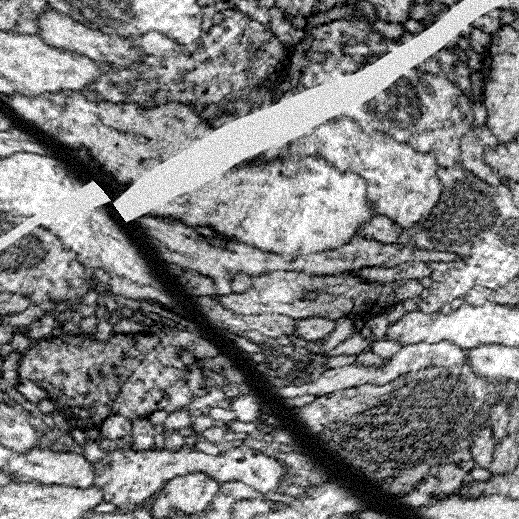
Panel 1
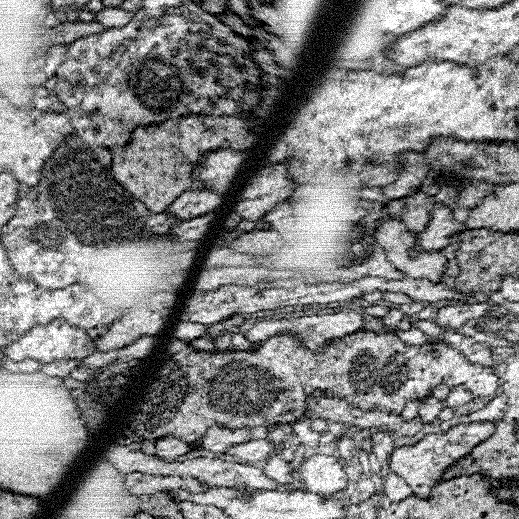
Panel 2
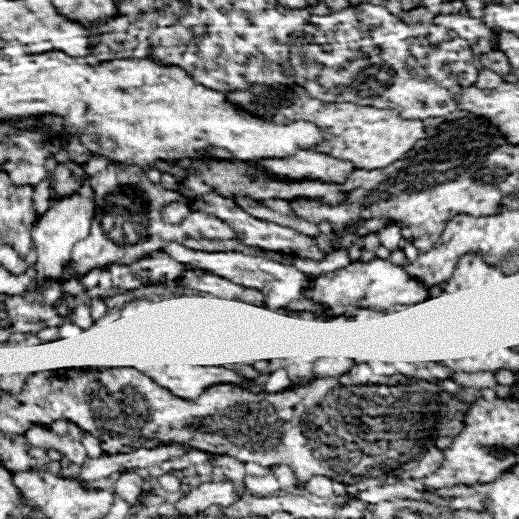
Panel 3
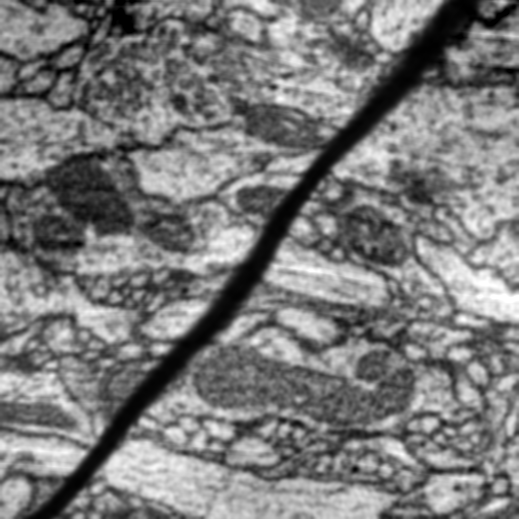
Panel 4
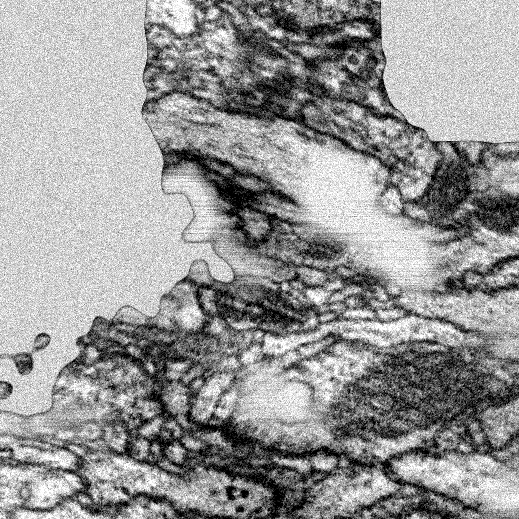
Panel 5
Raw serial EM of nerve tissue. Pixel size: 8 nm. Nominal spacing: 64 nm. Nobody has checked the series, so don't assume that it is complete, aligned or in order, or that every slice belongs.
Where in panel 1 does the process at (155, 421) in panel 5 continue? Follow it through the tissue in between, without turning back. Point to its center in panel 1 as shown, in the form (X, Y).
(179, 420)

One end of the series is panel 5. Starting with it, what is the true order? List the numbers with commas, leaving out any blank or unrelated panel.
5, 1, 2, 3, 4

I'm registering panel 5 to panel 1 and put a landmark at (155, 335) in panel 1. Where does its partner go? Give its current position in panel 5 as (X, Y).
(137, 351)

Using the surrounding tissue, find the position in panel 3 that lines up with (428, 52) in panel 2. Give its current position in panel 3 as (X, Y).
(73, 42)

